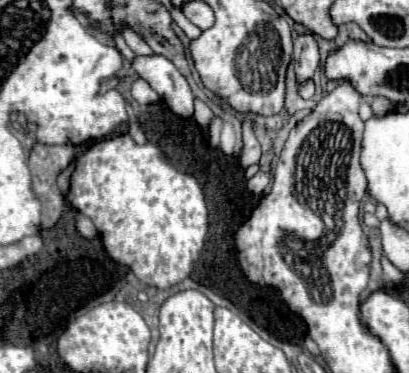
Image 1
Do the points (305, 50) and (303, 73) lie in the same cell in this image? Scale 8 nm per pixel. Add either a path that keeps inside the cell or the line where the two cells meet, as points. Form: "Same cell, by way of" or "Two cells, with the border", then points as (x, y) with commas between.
Same cell, by way of (304, 62)

